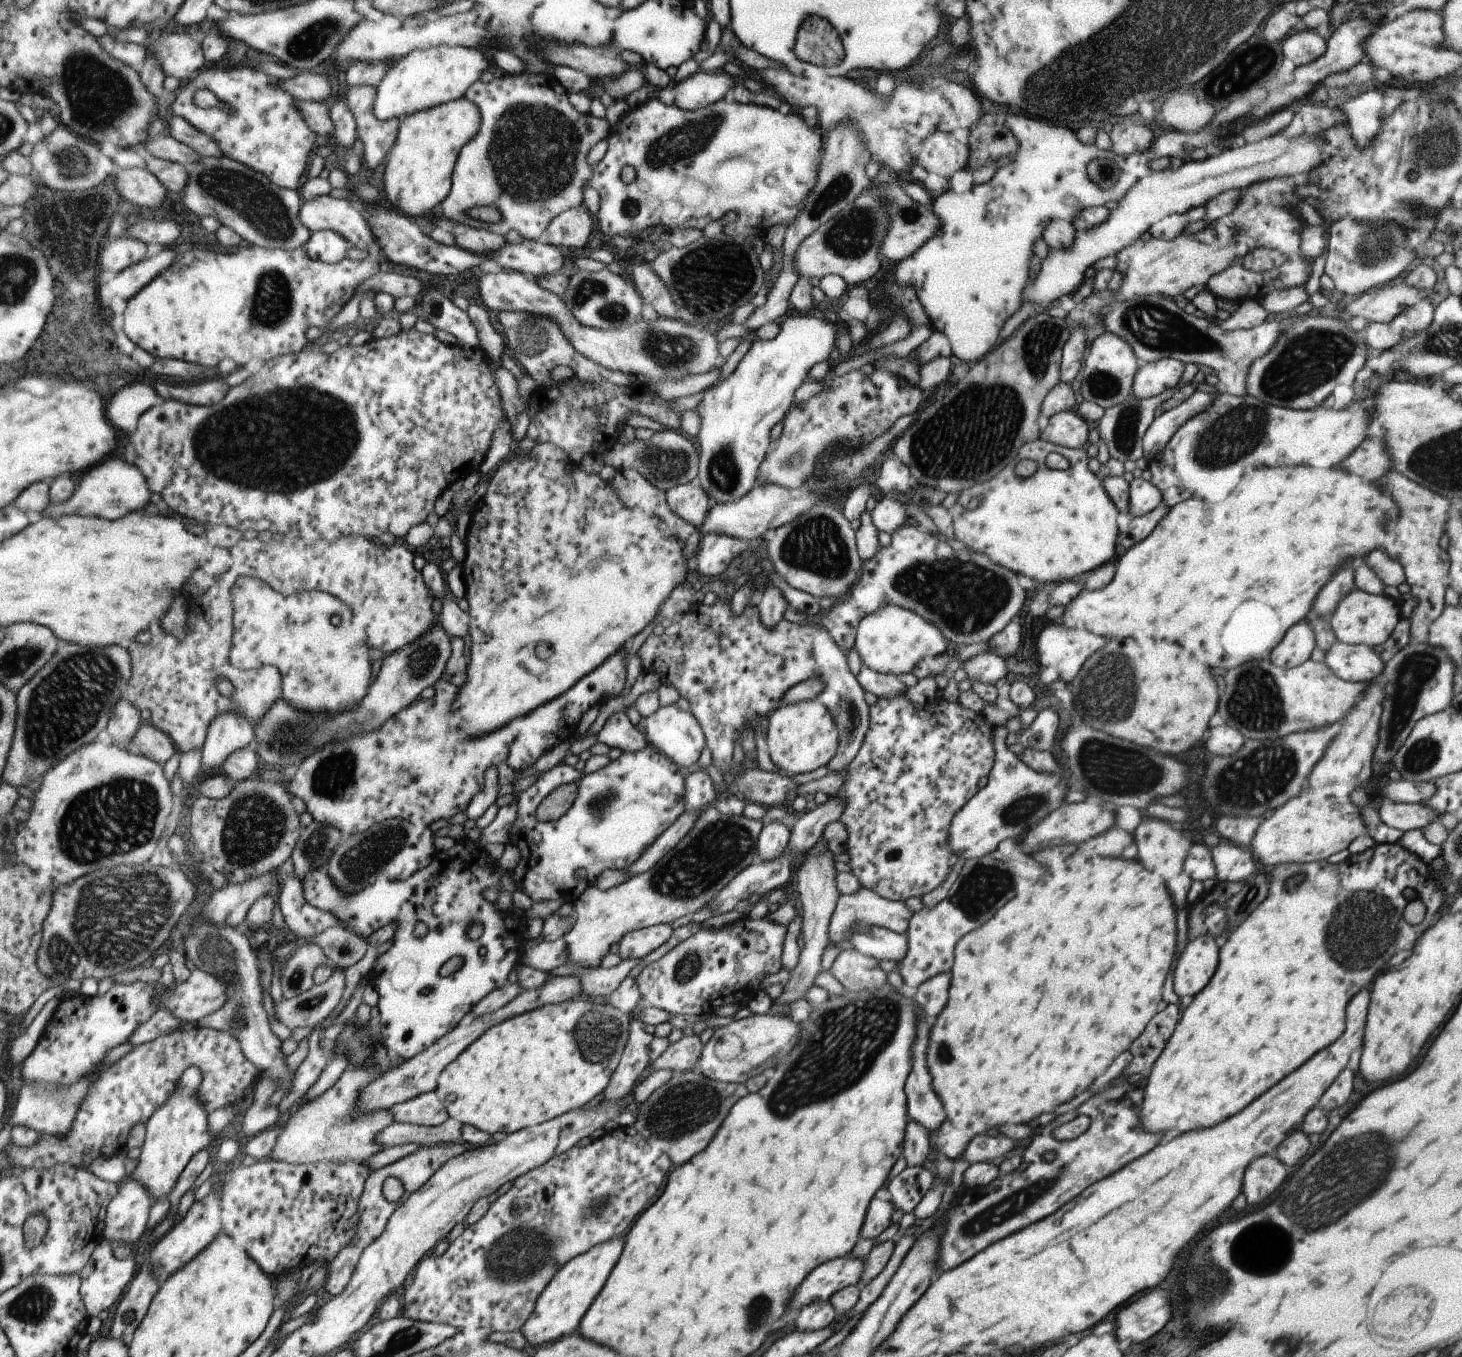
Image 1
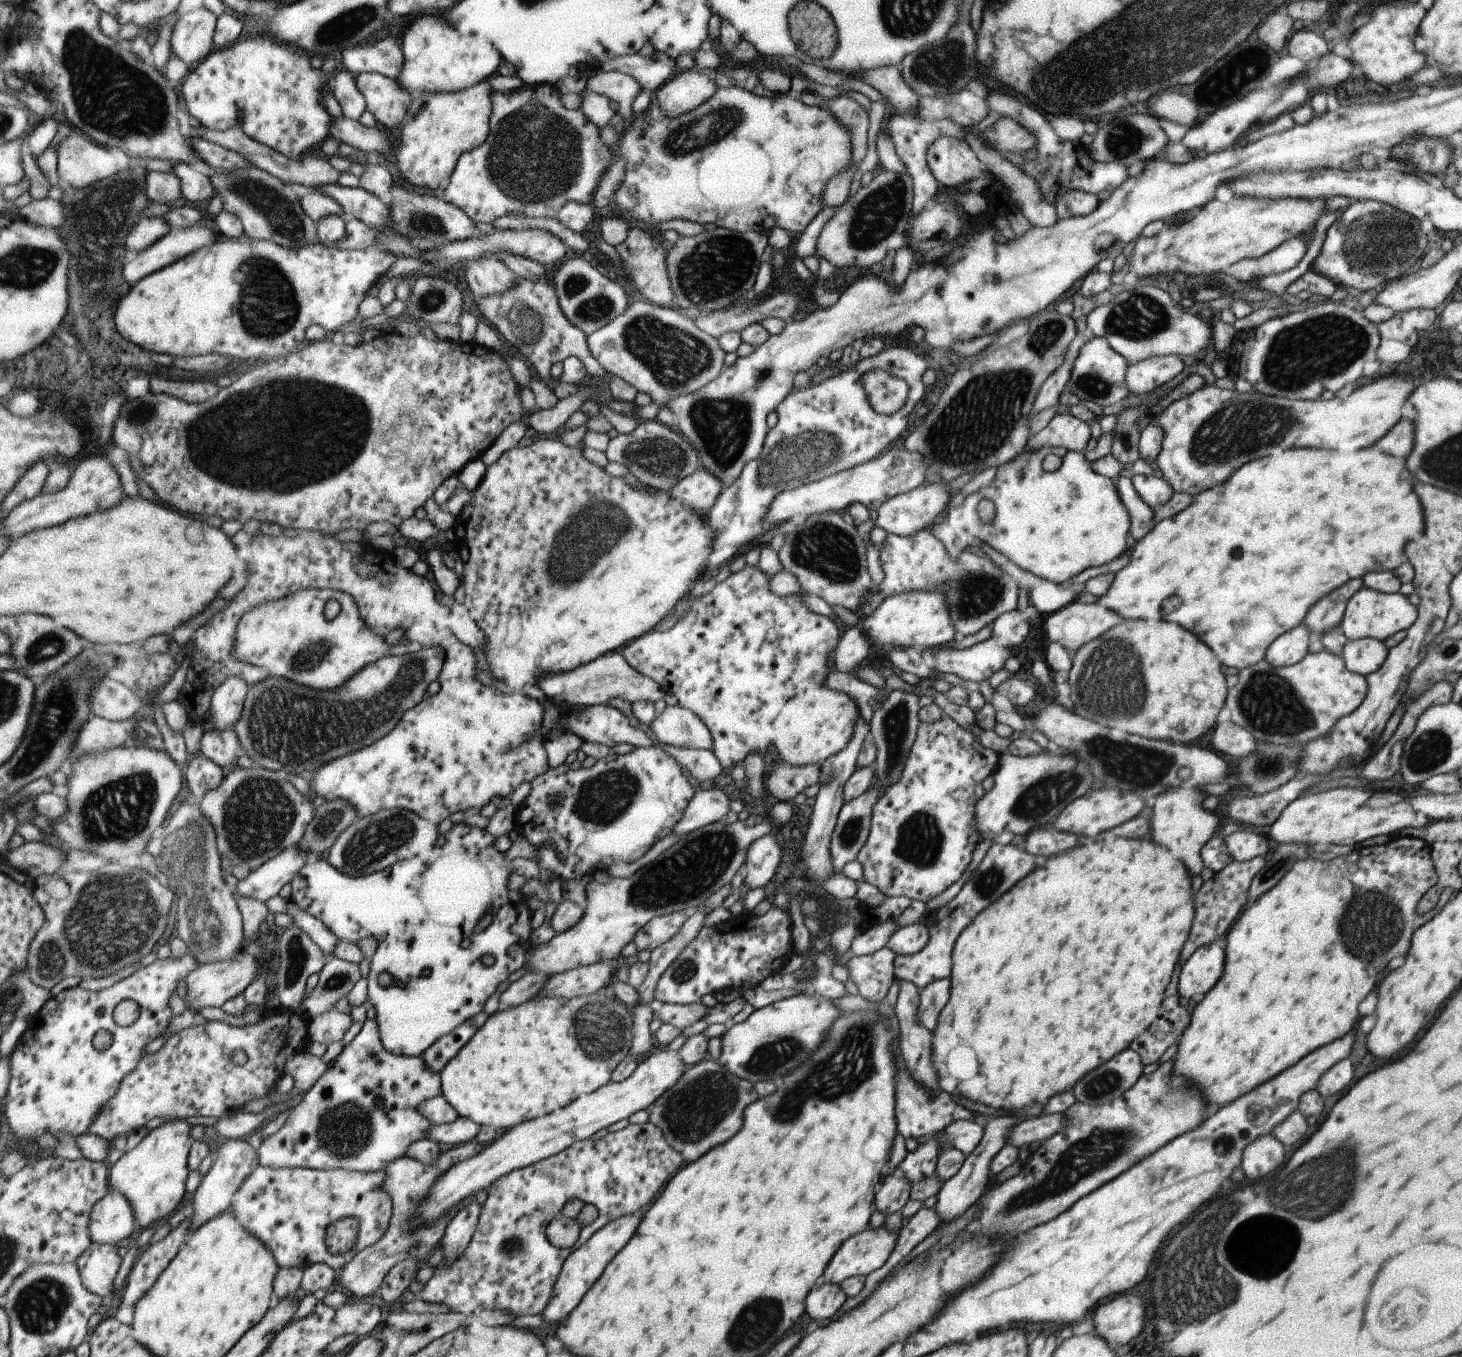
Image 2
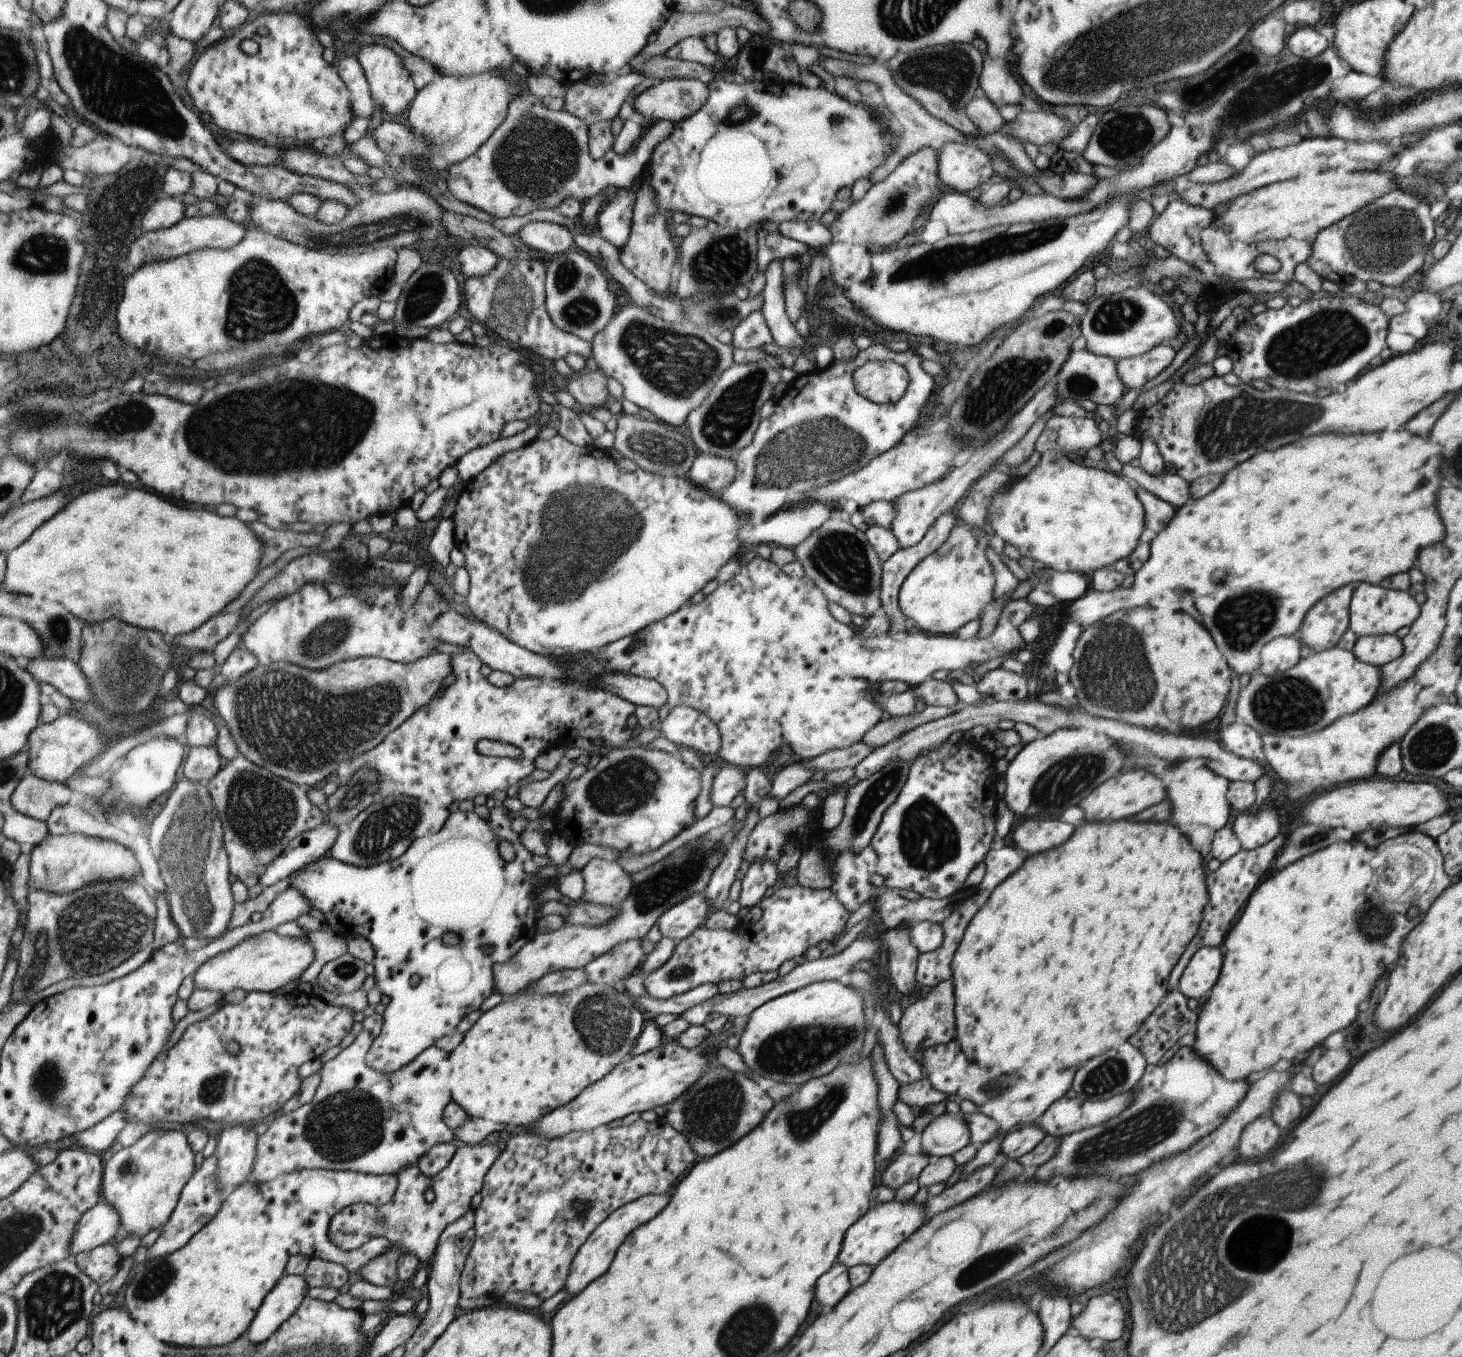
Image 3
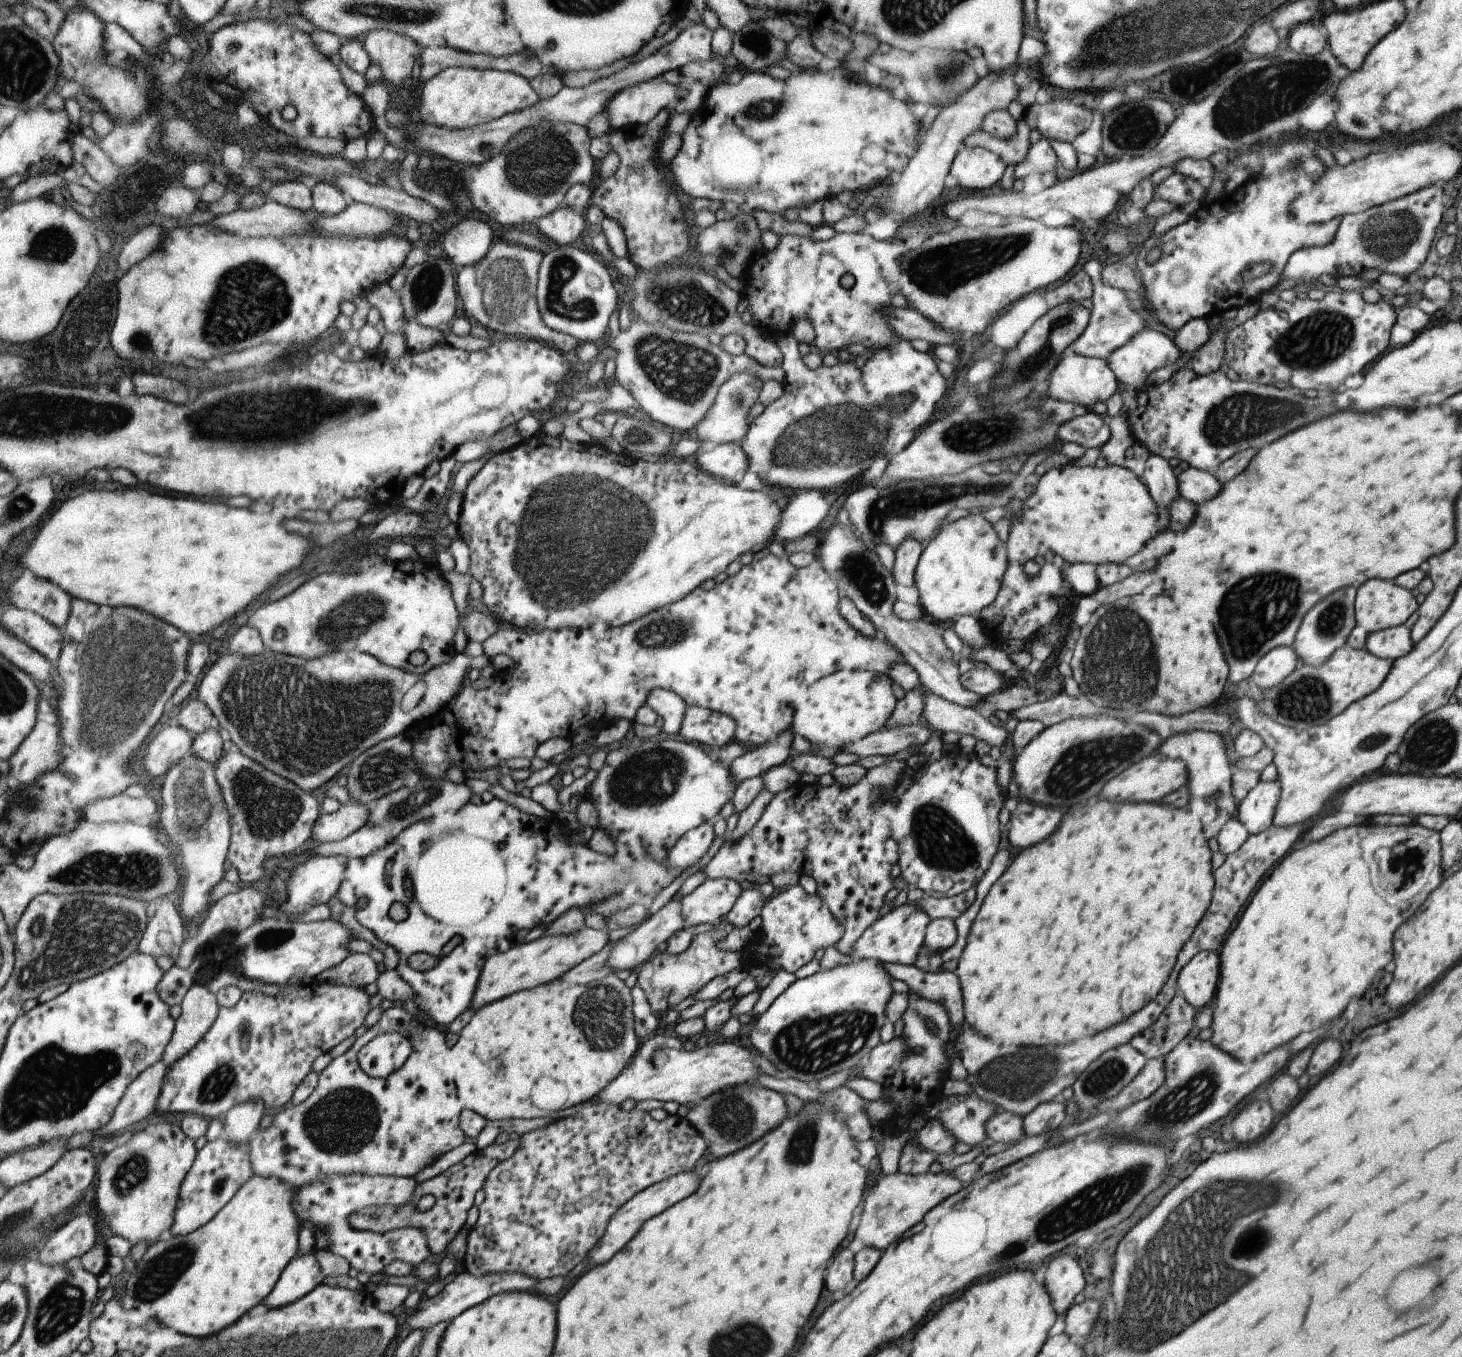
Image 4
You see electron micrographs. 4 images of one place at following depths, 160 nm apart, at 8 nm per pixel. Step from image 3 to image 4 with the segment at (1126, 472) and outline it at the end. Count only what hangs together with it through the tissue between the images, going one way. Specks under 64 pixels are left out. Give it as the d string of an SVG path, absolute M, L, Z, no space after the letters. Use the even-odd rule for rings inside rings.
M1118 413L1116 416L1107 417L1106 423L1110 430L1110 437L1099 447L1099 455L1107 465L1125 467L1132 465L1124 455L1135 441L1128 429L1126 420ZM1187 466L1177 480L1178 496L1195 505L1215 498L1223 486L1210 472Z

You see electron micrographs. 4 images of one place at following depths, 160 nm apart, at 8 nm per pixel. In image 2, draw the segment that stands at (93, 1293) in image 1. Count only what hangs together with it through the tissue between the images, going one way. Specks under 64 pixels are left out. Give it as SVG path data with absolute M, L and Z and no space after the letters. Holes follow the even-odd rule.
M95 1243L75 1262L82 1274L83 1284L99 1296L112 1296L113 1284L123 1264L116 1245Z

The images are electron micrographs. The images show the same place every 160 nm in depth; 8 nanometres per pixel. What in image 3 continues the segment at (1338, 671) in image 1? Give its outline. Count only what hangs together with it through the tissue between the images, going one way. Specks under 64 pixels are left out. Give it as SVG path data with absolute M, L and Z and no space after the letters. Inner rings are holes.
M1395 633L1361 635L1356 638L1351 652L1359 662L1383 666L1403 654L1403 643Z

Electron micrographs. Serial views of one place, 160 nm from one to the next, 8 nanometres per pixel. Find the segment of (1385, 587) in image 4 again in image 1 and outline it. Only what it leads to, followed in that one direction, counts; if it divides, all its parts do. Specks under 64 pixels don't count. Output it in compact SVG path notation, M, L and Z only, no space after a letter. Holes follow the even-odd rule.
M1353 588L1336 604L1329 622L1337 641L1348 645L1363 643L1373 647L1389 638L1401 618L1399 603L1388 595L1372 595Z

